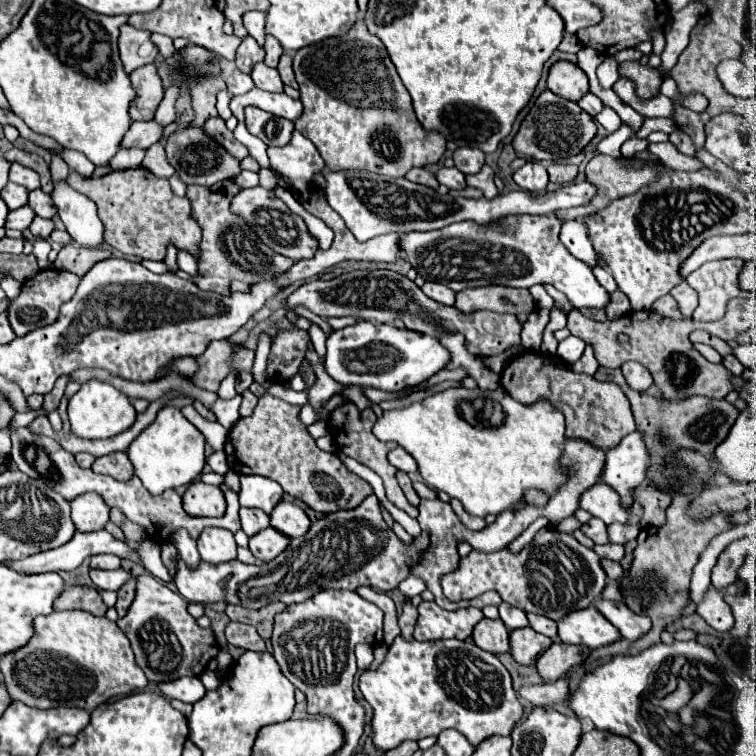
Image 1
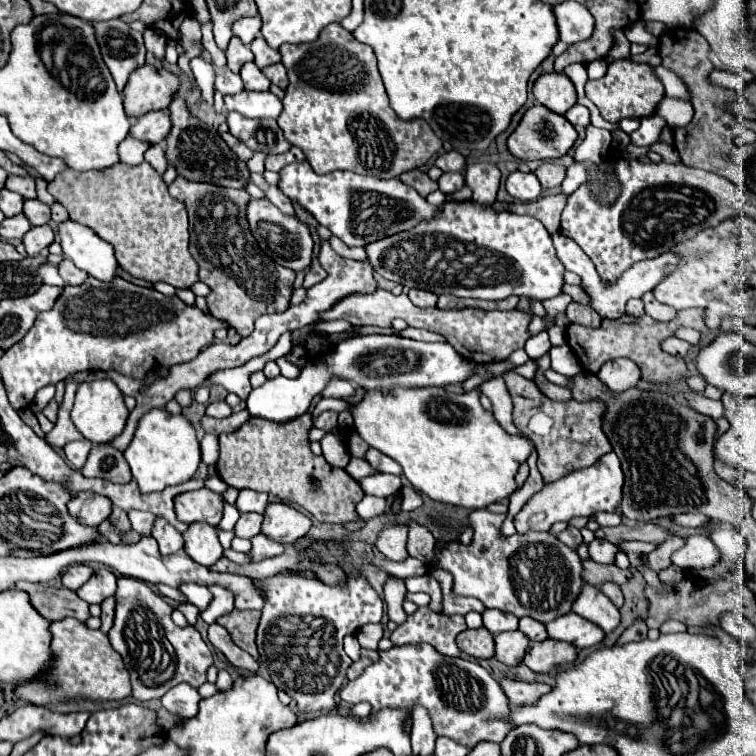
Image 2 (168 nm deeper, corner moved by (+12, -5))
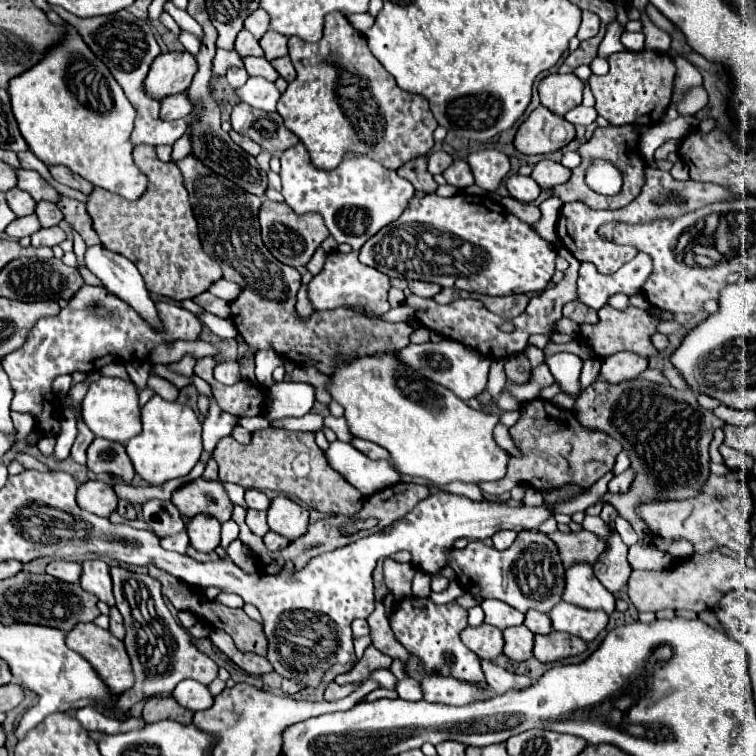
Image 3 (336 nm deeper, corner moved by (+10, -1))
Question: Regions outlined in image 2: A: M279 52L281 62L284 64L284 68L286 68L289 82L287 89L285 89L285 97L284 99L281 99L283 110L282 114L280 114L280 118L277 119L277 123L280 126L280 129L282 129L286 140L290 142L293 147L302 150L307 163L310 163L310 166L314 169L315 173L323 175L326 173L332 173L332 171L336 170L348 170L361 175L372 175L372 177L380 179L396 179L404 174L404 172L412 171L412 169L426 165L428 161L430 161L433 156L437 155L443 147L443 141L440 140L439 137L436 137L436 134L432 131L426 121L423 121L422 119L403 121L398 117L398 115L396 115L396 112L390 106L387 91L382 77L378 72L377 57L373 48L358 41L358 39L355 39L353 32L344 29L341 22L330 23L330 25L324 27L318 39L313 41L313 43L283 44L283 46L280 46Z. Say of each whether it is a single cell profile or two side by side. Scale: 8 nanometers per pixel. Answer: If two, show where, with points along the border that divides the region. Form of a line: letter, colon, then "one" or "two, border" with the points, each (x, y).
A: one

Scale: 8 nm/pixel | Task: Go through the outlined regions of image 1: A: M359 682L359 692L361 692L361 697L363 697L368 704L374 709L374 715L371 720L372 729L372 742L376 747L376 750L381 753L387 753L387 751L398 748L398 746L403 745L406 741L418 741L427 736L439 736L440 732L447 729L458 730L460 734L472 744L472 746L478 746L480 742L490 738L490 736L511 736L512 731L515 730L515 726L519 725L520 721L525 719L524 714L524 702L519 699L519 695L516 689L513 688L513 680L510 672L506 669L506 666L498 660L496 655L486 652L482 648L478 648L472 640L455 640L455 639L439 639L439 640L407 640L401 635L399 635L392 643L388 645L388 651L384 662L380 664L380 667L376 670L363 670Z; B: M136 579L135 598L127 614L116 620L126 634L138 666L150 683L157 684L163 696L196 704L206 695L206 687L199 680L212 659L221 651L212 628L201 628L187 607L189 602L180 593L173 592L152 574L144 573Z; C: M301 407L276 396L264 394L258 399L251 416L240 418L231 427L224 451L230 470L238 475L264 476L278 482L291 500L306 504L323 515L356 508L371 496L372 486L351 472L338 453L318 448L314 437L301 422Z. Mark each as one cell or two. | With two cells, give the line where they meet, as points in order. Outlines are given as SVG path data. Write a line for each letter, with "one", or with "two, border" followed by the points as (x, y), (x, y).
A: one
B: two, border (198, 677), (191, 675), (182, 676), (158, 685)
C: one

